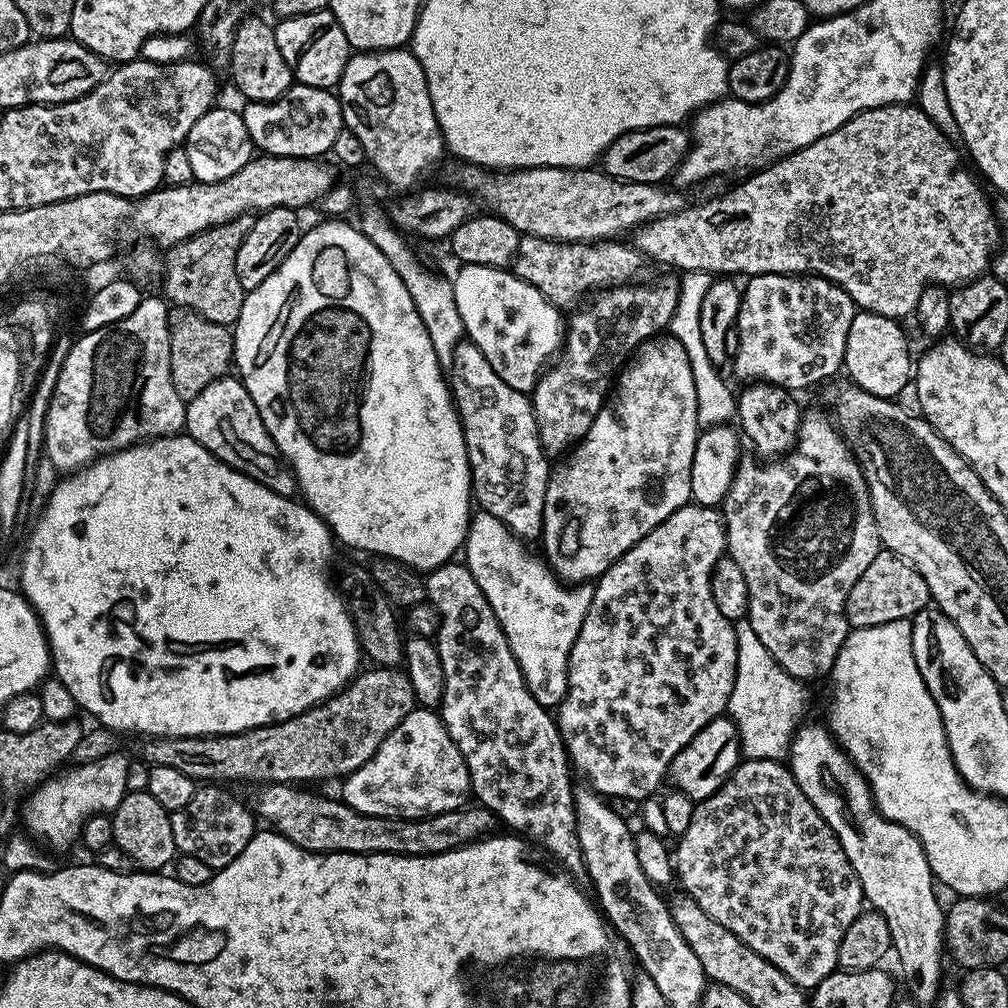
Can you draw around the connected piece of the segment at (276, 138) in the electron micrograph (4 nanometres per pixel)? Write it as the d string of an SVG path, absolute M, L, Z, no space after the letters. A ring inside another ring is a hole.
M293 83L287 94L274 102L248 102L242 115L253 145L266 156L307 156L320 158L331 153L334 138L344 127L340 101L327 88Z

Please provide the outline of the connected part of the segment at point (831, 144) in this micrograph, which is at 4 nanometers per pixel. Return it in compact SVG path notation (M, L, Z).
M906 103L871 108L850 118L850 122L838 126L838 130L818 138L818 142L810 142L810 146L779 157L769 168L761 167L761 172L757 176L742 181L737 188L732 188L729 192L706 201L705 204L689 203L676 212L659 216L657 220L643 224L631 233L630 240L651 263L653 260L654 263L665 264L668 268L680 268L681 273L711 272L724 278L793 274L820 276L841 287L853 300L857 309L899 321L902 316L911 317L915 313L918 298L922 298L922 290L926 290L929 284L959 286L969 284L971 280L985 275L1000 244L1000 230L996 223L996 215L992 213L992 200L980 189L981 181L964 169L964 164L960 161L961 149L956 147L946 134L942 134L942 130L938 130L938 126L934 126L934 122L930 122L930 118L926 118L919 106Z

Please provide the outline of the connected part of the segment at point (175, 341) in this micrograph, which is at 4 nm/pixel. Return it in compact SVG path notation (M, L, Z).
M175 306L168 309L168 329L170 330L170 378L174 382L174 390L178 390L178 398L184 401L198 398L210 382L219 380L233 367L232 350L233 333L229 325L210 322L189 308Z

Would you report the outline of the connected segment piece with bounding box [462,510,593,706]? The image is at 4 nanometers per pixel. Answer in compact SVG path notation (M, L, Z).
M480 510L468 524L462 560L470 574L474 574L474 582L482 586L482 594L486 594L490 610L494 610L506 634L530 694L540 704L558 706L568 689L570 650L578 638L578 630L582 630L586 610L590 610L593 585L585 582L569 586L528 548L494 514Z

